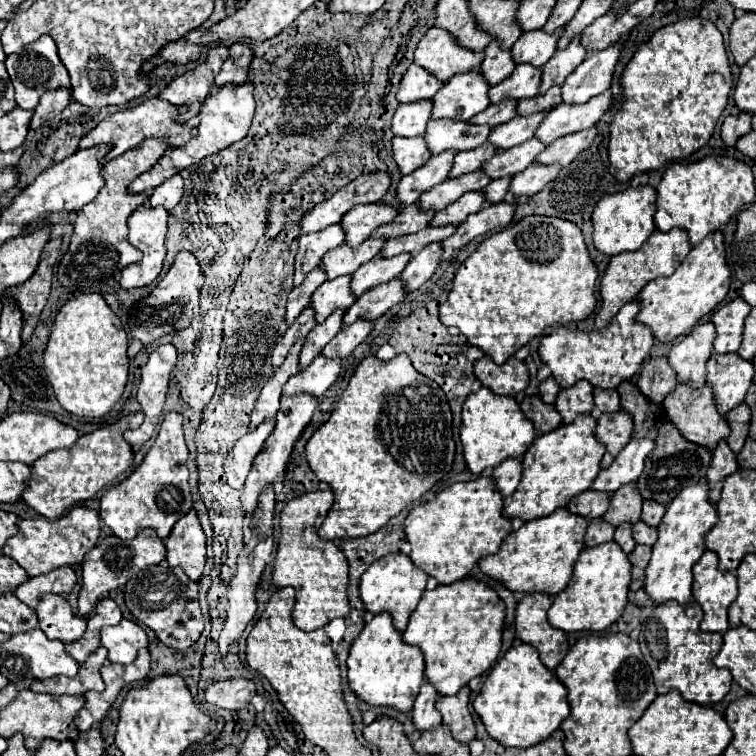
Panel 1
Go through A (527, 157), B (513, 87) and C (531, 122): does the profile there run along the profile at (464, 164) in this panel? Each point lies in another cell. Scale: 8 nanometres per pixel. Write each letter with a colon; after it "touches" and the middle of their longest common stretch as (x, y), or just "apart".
A: touches (488, 158)
B: apart
C: touches (493, 144)

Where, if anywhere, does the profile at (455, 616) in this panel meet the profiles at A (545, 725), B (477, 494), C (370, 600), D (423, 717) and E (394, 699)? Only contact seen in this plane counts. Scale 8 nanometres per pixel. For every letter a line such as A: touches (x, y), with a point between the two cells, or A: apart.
A: touches (491, 666)
B: touches (453, 582)
C: touches (412, 611)
D: touches (432, 686)
E: touches (419, 649)

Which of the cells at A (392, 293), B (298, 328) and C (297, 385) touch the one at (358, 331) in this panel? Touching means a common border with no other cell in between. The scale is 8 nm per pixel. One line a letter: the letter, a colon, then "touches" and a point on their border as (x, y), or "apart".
A: touches (357, 320)
B: apart
C: touches (333, 356)

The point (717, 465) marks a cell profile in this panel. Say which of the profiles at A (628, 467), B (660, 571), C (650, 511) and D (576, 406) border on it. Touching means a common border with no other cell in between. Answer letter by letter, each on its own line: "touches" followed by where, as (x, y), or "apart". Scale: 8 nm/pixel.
A: apart
B: touches (707, 492)
C: apart
D: apart

